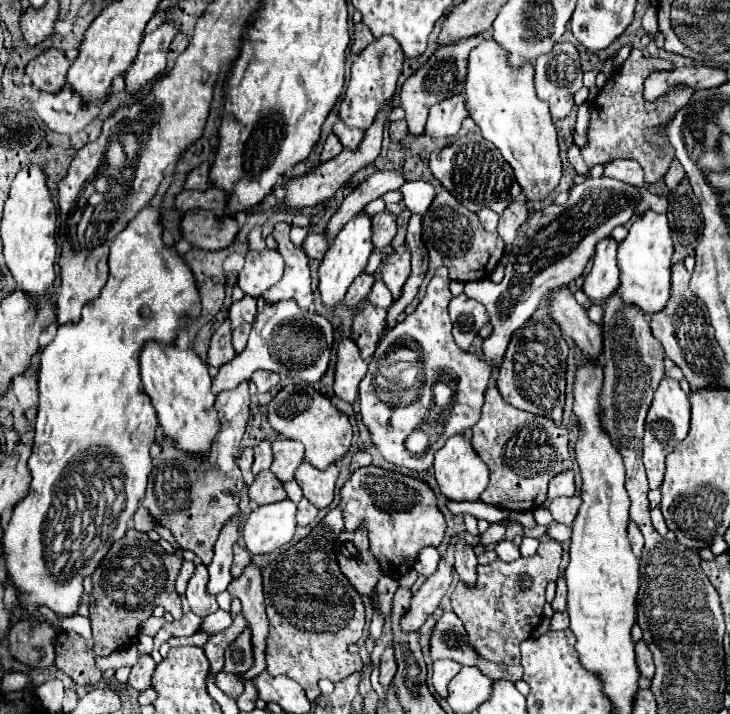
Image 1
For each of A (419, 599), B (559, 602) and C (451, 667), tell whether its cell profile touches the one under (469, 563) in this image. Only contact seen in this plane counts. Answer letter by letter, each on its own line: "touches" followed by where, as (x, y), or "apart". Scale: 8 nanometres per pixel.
A: touches (454, 550)
B: apart
C: apart

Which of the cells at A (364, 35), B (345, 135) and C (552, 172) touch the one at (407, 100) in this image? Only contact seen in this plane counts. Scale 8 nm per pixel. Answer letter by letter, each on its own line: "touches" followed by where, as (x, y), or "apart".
A: apart
B: apart
C: touches (467, 64)

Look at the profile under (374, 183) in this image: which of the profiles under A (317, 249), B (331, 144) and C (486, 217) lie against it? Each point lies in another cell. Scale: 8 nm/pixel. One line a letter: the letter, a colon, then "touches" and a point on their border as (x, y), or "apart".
A: touches (325, 240)
B: apart
C: apart

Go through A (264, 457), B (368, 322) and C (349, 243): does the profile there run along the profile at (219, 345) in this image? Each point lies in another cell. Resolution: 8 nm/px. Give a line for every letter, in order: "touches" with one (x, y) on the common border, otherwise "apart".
A: apart
B: apart
C: apart

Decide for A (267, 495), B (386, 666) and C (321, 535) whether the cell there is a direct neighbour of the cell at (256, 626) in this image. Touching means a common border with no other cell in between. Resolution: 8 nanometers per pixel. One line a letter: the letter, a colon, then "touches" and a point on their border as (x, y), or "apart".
A: apart
B: apart
C: touches (267, 619)

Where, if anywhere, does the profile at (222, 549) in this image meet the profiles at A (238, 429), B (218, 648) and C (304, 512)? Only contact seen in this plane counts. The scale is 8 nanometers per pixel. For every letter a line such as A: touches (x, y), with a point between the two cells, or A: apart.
A: touches (218, 537)
B: apart
C: apart

